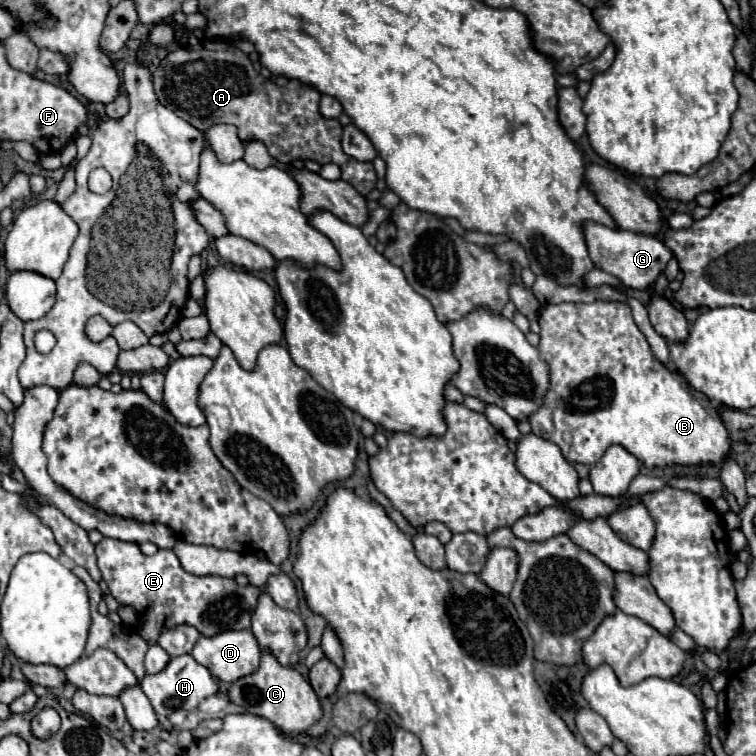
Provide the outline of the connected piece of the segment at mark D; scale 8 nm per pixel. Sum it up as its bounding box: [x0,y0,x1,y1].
[190,630,262,682]

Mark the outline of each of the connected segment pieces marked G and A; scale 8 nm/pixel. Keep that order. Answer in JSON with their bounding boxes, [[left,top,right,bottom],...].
[[582,222,672,290],[152,42,376,196]]

